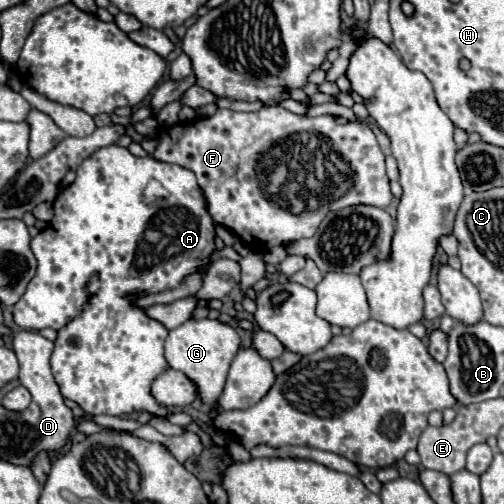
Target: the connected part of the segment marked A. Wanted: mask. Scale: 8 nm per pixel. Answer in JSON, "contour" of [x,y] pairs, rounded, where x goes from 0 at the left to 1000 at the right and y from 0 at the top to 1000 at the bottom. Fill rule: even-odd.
{"contour":[[[230,286],[198,294],[175,310],[155,329],[151,357],[111,389],[103,413],[107,433],[99,444],[60,476],[60,496],[75,516],[71,548],[56,560],[48,587],[28,603],[24,615],[28,639],[48,655],[119,655],[147,635],[179,595],[171,563],[187,544],[194,544],[198,563],[222,575],[230,587],[313,583],[353,571],[365,552],[385,540],[409,540],[417,528],[417,508],[429,496],[425,437],[409,417],[409,397],[385,341],[349,325],[313,321],[302,310],[262,310],[250,294]],[[298,357],[313,357],[337,381],[329,397],[290,405],[286,393],[278,393]]]}

